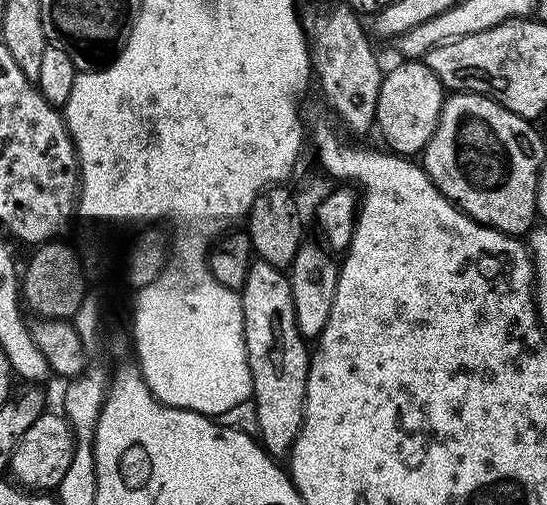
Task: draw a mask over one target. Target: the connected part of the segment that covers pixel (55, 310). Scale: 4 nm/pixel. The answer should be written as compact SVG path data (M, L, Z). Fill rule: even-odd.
M56 239L36 245L30 250L31 258L21 269L21 301L31 308L36 318L71 319L81 307L83 298L88 296L87 281L83 278L85 266L74 244L66 245L66 240Z

